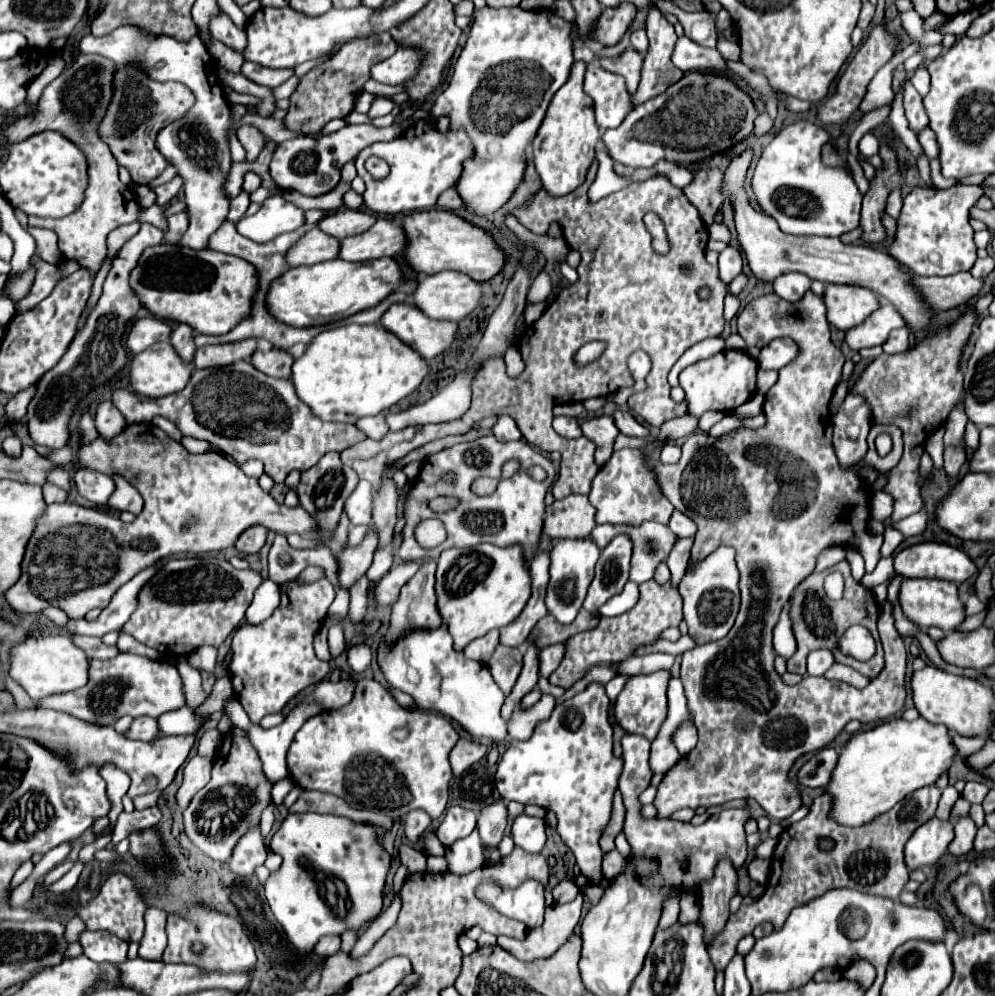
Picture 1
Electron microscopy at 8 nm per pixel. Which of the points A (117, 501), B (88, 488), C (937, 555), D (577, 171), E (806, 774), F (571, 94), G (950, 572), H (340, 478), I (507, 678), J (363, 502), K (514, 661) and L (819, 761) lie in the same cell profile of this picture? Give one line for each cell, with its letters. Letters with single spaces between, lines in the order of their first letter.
A
B
C G
D F
E L
H
I K
J

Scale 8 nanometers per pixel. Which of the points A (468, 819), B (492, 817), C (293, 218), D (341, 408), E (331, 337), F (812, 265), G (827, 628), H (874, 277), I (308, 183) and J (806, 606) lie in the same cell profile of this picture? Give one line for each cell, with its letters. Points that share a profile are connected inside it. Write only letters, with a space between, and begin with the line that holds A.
A
B
C
D E
F H
G J
I

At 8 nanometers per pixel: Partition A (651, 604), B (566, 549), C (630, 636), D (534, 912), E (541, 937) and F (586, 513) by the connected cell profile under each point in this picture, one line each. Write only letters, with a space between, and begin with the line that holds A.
A C
B
D
E
F

